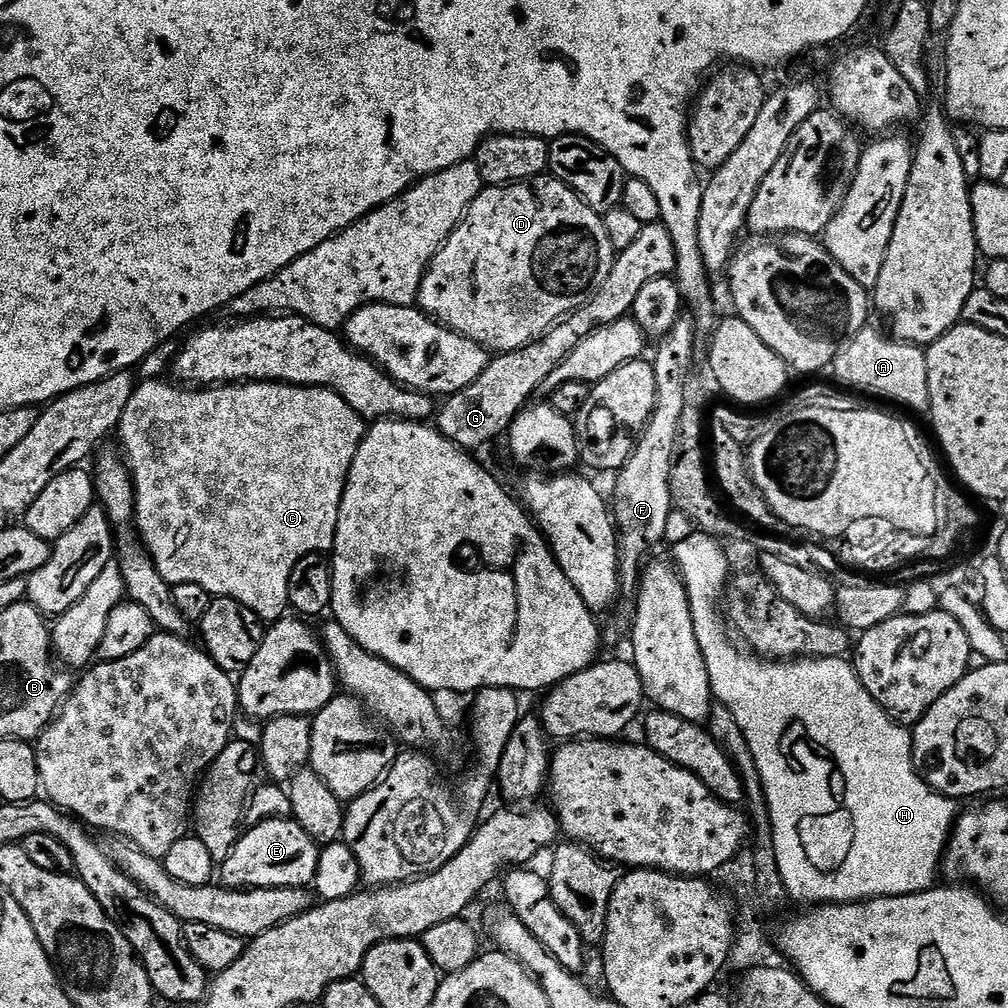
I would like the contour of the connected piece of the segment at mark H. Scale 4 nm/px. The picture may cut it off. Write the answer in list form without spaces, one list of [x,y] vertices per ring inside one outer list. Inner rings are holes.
[[[694,530],[690,534],[690,538],[671,545],[670,556],[681,578],[684,579],[686,594],[690,598],[690,618],[694,618],[694,635],[698,638],[702,658],[706,662],[706,670],[710,674],[712,695],[719,703],[726,706],[726,710],[730,710],[730,714],[734,714],[738,726],[742,726],[742,734],[746,734],[746,742],[750,742],[750,754],[754,754],[754,762],[758,766],[758,774],[762,778],[764,787],[764,797],[770,810],[772,841],[774,842],[774,854],[778,858],[778,870],[782,874],[782,882],[786,886],[789,897],[793,901],[801,900],[804,906],[819,906],[822,904],[859,904],[861,900],[876,900],[879,896],[905,896],[915,892],[928,891],[937,883],[938,873],[942,868],[944,850],[958,815],[957,801],[933,790],[916,773],[912,757],[911,731],[905,725],[888,719],[882,706],[878,706],[878,702],[874,702],[874,698],[870,698],[866,686],[862,686],[862,682],[858,678],[855,667],[847,659],[835,656],[834,658],[789,658],[779,661],[775,658],[757,658],[748,650],[739,652],[732,645],[731,638],[727,636],[730,628],[726,623],[725,613],[718,603],[726,587],[723,546],[725,545],[710,533]]]

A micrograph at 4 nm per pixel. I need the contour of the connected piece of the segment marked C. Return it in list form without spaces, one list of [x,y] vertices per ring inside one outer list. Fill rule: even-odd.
[[[164,380],[137,383],[130,394],[130,402],[126,402],[126,410],[122,410],[118,429],[119,447],[126,457],[136,491],[136,531],[152,555],[154,566],[158,566],[158,574],[162,574],[168,584],[194,582],[194,586],[202,586],[202,590],[209,592],[213,598],[234,598],[242,602],[242,606],[254,610],[261,621],[275,622],[289,611],[288,591],[294,566],[298,566],[298,562],[307,556],[332,551],[342,494],[346,490],[350,466],[358,454],[358,446],[364,441],[366,421],[330,388],[304,388],[301,384],[282,384],[271,380],[229,382],[219,386],[204,386],[199,390],[192,386],[172,384]]]

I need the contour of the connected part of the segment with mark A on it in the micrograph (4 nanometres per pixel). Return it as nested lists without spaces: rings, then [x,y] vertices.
[[[865,326],[841,348],[830,365],[831,371],[836,371],[837,378],[841,380],[839,383],[845,389],[857,388],[860,392],[869,392],[872,396],[893,400],[896,404],[905,404],[916,412],[927,413],[932,403],[925,349],[919,344],[905,344],[903,340],[888,334],[883,336],[878,329],[872,327]]]

